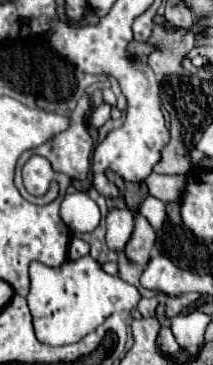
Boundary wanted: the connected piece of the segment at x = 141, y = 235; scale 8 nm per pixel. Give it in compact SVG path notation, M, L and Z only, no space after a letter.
M136 216L134 232L124 246L124 254L128 260L132 260L140 266L146 266L150 260L150 250L152 250L154 242L156 242L156 234L154 234L152 226L148 224L148 220L144 216Z

